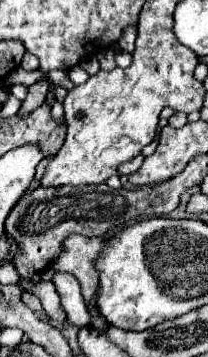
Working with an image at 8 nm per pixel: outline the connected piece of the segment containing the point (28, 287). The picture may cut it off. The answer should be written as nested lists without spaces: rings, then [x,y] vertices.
[[[22,279],[23,288],[30,293],[36,294],[48,314],[48,318],[52,320],[64,320],[64,310],[60,306],[60,298],[56,292],[56,286],[52,282],[38,282],[34,284],[30,279]]]

